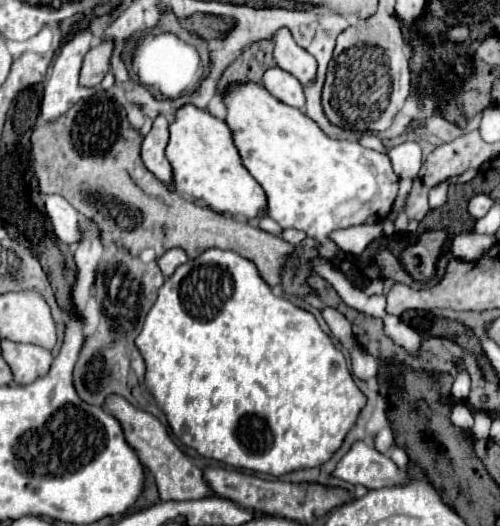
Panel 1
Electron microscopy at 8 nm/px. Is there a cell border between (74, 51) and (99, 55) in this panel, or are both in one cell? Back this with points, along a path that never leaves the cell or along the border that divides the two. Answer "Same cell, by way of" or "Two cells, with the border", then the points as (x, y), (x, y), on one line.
Two cells, with the border (94, 90), (82, 86), (79, 81), (79, 75), (84, 56), (97, 42)

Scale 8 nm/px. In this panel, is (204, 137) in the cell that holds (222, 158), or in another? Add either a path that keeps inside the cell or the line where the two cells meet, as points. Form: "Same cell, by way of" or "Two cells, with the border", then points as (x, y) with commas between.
Same cell, by way of (215, 147)

